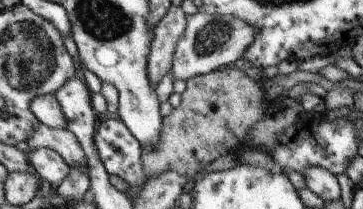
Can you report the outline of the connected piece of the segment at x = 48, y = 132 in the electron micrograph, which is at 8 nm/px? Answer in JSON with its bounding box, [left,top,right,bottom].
[28,124,89,170]

